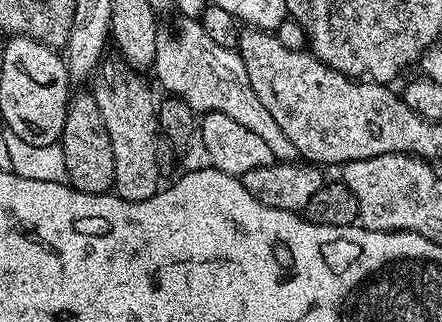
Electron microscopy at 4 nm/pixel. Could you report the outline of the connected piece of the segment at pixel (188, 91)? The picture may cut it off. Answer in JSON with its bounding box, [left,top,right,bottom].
[153,20,297,162]

